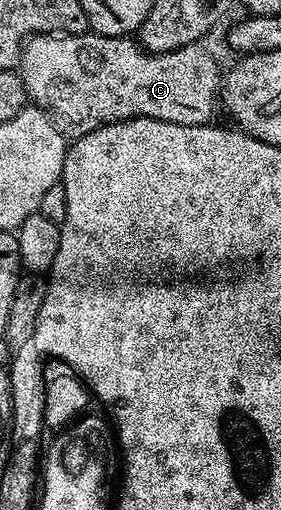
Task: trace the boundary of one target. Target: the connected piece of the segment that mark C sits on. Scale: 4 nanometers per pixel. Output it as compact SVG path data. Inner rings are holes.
M87 32L85 34L35 34L23 45L20 51L20 77L23 87L26 90L27 99L38 109L42 110L47 116L54 121L56 128L67 139L83 138L88 132L92 132L101 126L107 126L113 122L123 122L129 118L151 118L152 120L164 120L172 124L184 124L185 126L205 126L213 123L214 109L220 106L220 87L224 77L223 71L218 71L218 66L214 63L214 58L206 50L201 50L201 45L195 44L176 48L174 51L166 51L163 54L150 53L145 50L133 37L113 38L112 36L104 36L103 34L95 34Z

